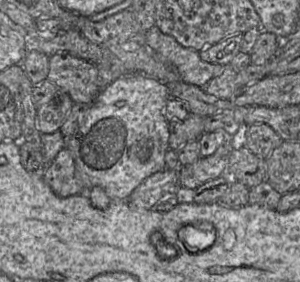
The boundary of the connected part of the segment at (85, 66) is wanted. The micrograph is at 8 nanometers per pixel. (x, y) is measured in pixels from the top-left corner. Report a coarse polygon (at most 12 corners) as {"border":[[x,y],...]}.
{"border":[[67,52],[49,56],[47,80],[74,103],[101,91],[97,66]]}

